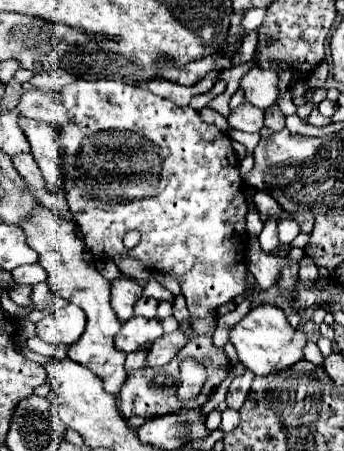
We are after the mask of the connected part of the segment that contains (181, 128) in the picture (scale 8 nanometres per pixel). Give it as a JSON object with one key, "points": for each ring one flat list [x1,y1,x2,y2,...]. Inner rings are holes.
{"points":[[75,79,69,85,61,87,59,91,49,91,49,89,41,89,35,87,31,91,25,91,23,97,17,103,17,111,23,117,29,119,39,119,39,121,47,121,51,125,59,125,61,127,61,137,59,137,59,145,63,151,63,173,65,173,65,195,69,201,69,209,77,221,77,225,81,227,83,235,85,235,85,245,87,251,93,253,97,259,113,259,117,261,119,257,131,255,135,259,139,259,141,263,147,265,147,269,151,271,165,271,171,273,173,277,177,277,181,281,181,293,187,299,187,307,191,311,193,317,211,317,211,311,223,303,229,303,233,299,237,299,239,295,245,293,245,271,247,271,247,261,245,261,245,249,247,249,247,235,245,235,245,215,247,215,247,201,245,201,245,191,243,191,243,179,239,175,239,159,233,153,231,141,229,137,219,131,215,125,207,125,199,119,199,113,193,111,191,107,177,107,175,103,171,103,169,99,157,97,153,95,149,89,145,87,137,87,137,85,123,85,119,81,81,81],[131,229,137,229,141,233,141,241,133,247,133,249,125,249,123,247,123,235]]}

